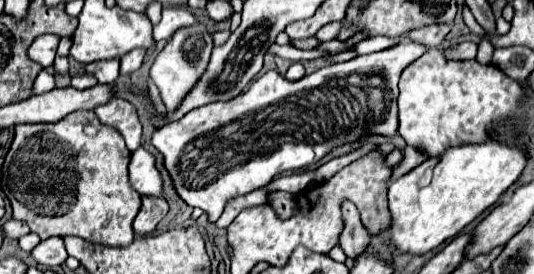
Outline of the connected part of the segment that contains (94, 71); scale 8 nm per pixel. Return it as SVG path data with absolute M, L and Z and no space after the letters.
M98 60L94 64L86 64L86 72L96 76L98 84L108 84L118 78L120 60Z

